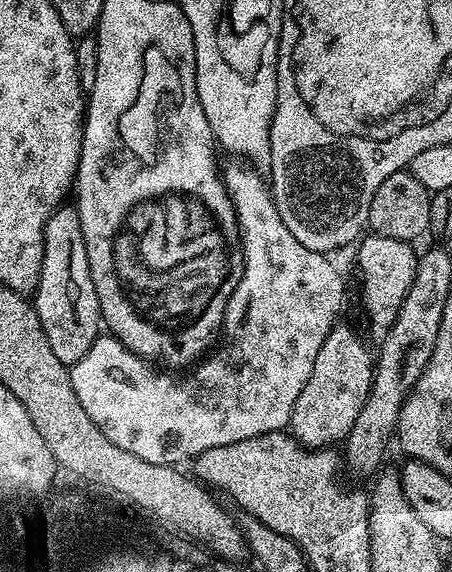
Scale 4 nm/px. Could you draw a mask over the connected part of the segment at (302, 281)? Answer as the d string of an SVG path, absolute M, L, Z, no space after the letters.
M235 161L239 162L231 162L227 167L225 165L222 167L221 177L223 186L235 208L237 243L239 242L240 248L243 249L243 271L240 274L238 271L235 287L229 296L227 307L223 313L221 337L214 349L194 368L188 369L186 372L168 372L166 369L152 364L148 359L139 357L114 334L103 332L96 338L93 348L89 348L89 352L85 352L85 356L81 356L81 360L77 360L77 364L69 367L73 392L77 392L77 400L81 400L81 408L85 408L89 420L93 420L93 424L100 426L105 432L105 436L109 436L109 440L113 440L113 444L117 444L117 448L125 448L125 452L133 452L133 456L141 456L141 460L149 460L149 464L178 467L183 464L179 462L185 461L186 458L194 460L200 454L209 452L213 448L237 444L243 440L257 438L262 434L280 433L290 423L293 408L297 404L297 398L301 396L301 392L309 384L309 376L313 372L313 363L317 361L317 352L321 352L321 344L325 344L325 336L329 336L331 329L340 321L339 313L343 310L343 278L339 275L338 268L327 259L330 257L326 253L305 248L305 244L301 244L301 240L297 240L297 236L293 236L293 232L289 232L289 228L285 228L285 224L275 207L275 202L271 198L271 191L264 175L262 178L255 171L258 169L246 161Z

